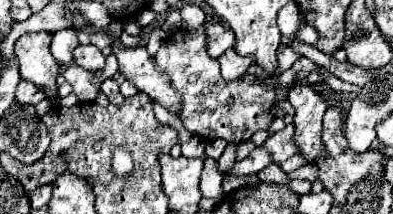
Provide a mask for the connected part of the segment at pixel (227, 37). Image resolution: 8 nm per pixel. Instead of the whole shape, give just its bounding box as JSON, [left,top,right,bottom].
[204,17,234,57]

